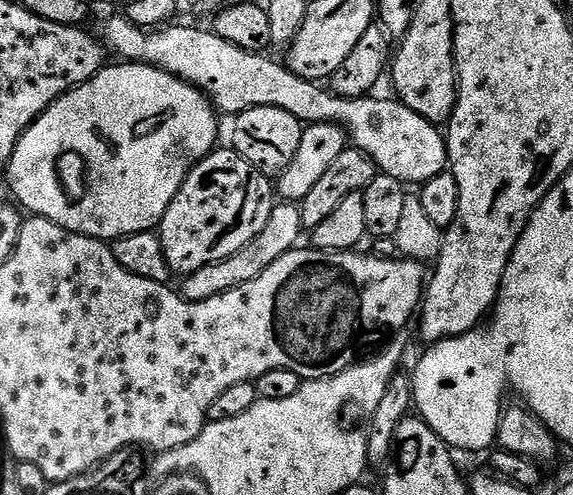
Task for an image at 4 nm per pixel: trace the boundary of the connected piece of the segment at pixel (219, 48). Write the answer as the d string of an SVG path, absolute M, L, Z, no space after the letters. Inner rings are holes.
M126 18L111 19L103 27L102 42L108 52L116 51L118 58L132 63L147 63L177 76L183 82L202 91L211 100L216 112L227 117L240 115L250 107L276 107L285 109L285 113L293 113L299 122L304 125L312 123L338 123L342 125L358 151L364 151L375 162L376 168L389 177L397 177L404 185L422 185L437 177L448 166L447 140L444 132L425 117L413 113L404 103L391 99L375 99L364 97L362 99L341 99L336 97L326 86L318 82L297 77L282 62L274 63L270 54L246 51L229 41L221 41L214 30L198 31L195 25L167 25L162 29L147 30L135 27L128 23Z

